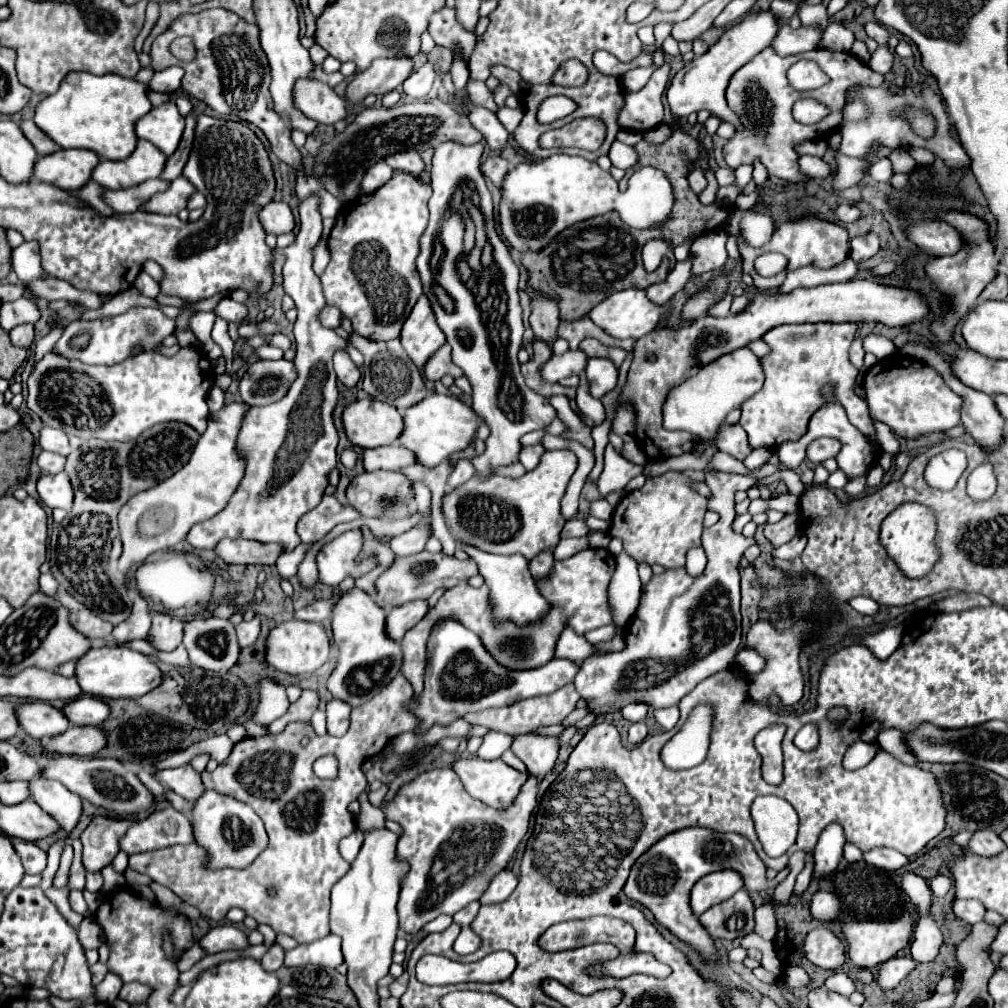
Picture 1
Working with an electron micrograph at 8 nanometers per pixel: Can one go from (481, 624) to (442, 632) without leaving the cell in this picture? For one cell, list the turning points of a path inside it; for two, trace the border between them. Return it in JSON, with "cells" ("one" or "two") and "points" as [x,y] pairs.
{"cells":"two","points":[[427,645],[433,627],[444,620],[456,620],[456,622],[462,623],[467,629],[470,629],[479,636],[482,644]]}

